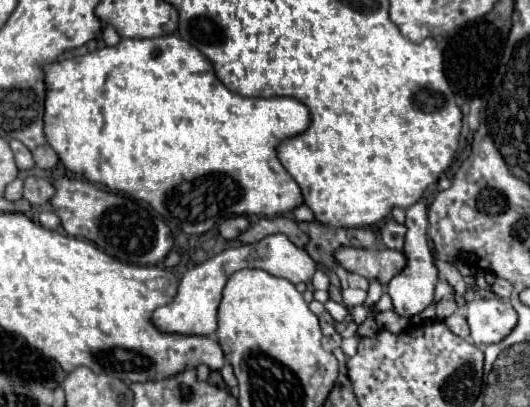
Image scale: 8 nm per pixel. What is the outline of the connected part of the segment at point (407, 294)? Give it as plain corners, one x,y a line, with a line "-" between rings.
416,202
414,206
410,206
406,210
406,242
404,242
404,254
406,254
406,266
400,274
396,274
386,290
394,302
394,310
404,316
410,318
414,314
420,314
424,308
428,308
432,304
432,296
434,296
434,286
438,282
438,268
434,264
434,256
432,250
428,246
428,216
426,216
426,204
424,202

